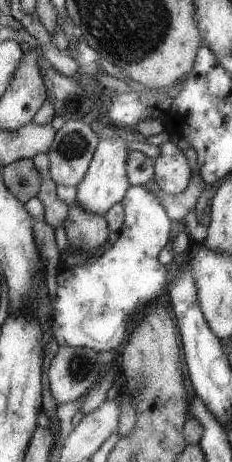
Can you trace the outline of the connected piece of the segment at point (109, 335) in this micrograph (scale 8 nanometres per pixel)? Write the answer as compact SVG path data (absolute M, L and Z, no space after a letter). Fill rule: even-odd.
M129 186L120 202L123 206L124 220L117 231L115 243L95 258L93 263L85 262L84 265L72 269L61 267L57 271L51 333L59 346L87 348L96 352L116 350L121 339L125 337L131 315L139 313L139 309L147 303L155 302L155 297L158 297L163 289L163 283L166 283L166 269L157 260L157 255L170 241L174 222L168 218L160 200L143 186Z

